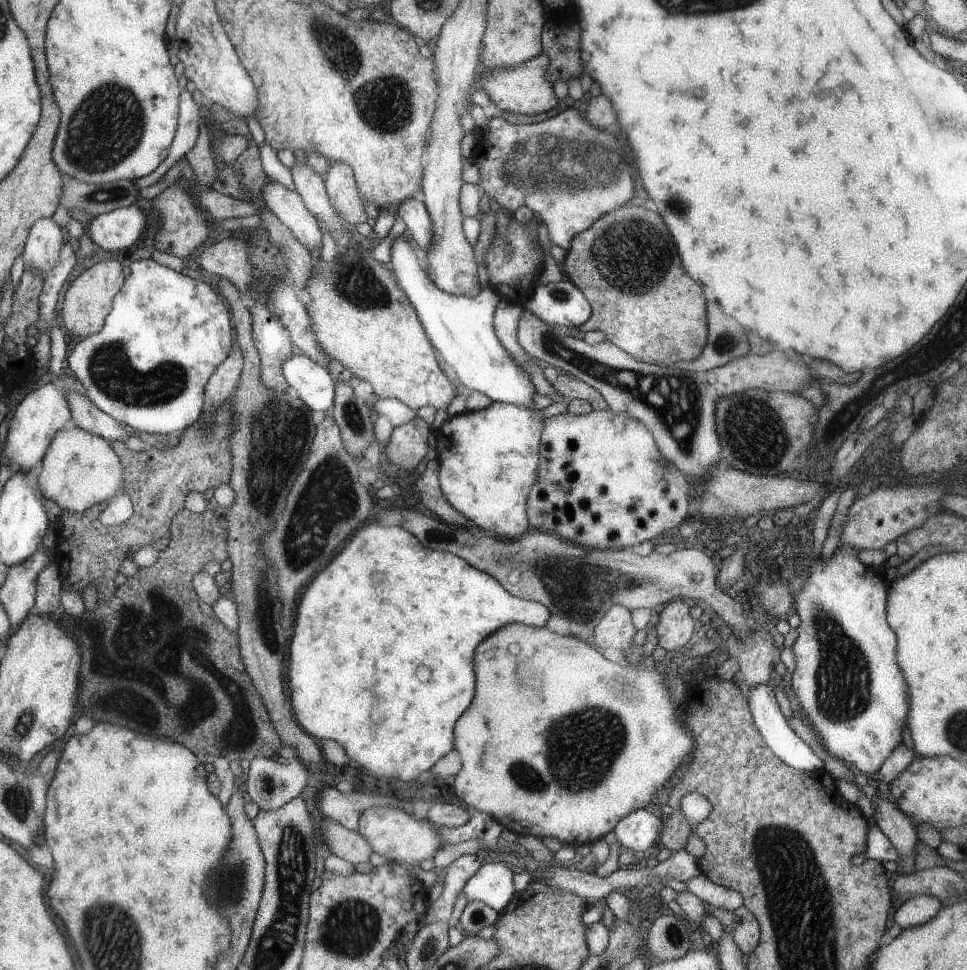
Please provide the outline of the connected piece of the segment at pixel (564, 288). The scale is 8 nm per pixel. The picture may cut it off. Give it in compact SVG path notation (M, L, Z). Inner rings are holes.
M570 279L534 285L523 305L549 325L579 328L591 318L590 301Z

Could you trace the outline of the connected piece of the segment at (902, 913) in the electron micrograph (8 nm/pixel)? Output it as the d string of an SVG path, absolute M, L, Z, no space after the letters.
M932 895L911 896L896 910L894 920L902 929L927 923L943 908L940 901L940 898Z

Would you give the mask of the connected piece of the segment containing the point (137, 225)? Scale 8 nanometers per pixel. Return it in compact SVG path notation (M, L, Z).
M136 204L113 210L100 215L93 220L93 224L86 225L87 232L93 234L93 239L99 244L100 249L118 252L132 246L146 229L146 216Z

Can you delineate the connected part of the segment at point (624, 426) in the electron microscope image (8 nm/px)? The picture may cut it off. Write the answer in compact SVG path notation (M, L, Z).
M610 408L603 411L593 409L585 415L573 415L566 411L565 413L556 413L547 418L542 432L542 442L540 443L539 452L539 471L536 472L536 478L532 485L531 491L527 496L527 517L528 522L532 524L534 529L542 529L546 532L558 535L560 538L576 543L584 548L604 550L623 550L626 546L634 546L640 544L644 540L650 540L654 536L658 536L660 532L672 530L674 526L678 526L682 522L682 518L686 518L688 512L688 492L690 492L690 484L684 478L681 470L674 466L672 461L668 462L667 457L659 451L659 445L656 444L655 437L652 433L634 417L626 413L614 413Z

